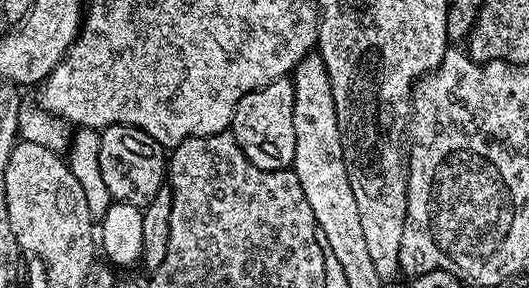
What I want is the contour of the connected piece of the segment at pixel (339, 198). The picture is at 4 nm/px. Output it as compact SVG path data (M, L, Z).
M318 53L305 54L297 60L290 78L294 89L292 112L296 134L294 170L302 185L302 193L306 193L306 201L310 201L310 209L316 218L319 234L327 250L334 256L334 261L342 261L342 265L350 265L350 261L354 261L357 268L367 268L370 261L367 249L362 255L348 253L348 249L356 249L354 201L350 201L350 195L354 195L354 191L342 189L342 185L350 181L346 181L348 174L342 153L338 117L334 109L334 93L330 89L330 77L326 73L324 59Z

